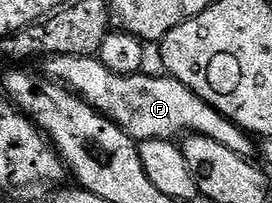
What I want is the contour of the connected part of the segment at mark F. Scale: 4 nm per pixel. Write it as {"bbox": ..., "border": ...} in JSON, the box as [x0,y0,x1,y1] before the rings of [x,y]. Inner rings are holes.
{"bbox":[42,56,254,158],"border":[[[54,56],[43,61],[44,69],[42,69],[43,75],[49,80],[57,81],[69,88],[80,96],[90,107],[94,110],[98,110],[102,113],[106,119],[112,120],[119,126],[124,133],[132,137],[133,140],[139,142],[142,140],[171,140],[175,141],[177,138],[183,137],[185,133],[195,134],[197,136],[205,136],[206,138],[214,138],[214,142],[218,142],[222,146],[226,146],[226,150],[234,150],[234,154],[248,158],[252,154],[252,143],[254,143],[253,137],[249,133],[245,132],[244,129],[239,128],[236,123],[232,120],[225,118],[222,113],[218,110],[214,110],[209,104],[202,98],[198,98],[198,94],[194,94],[186,86],[182,86],[182,82],[175,80],[171,74],[159,74],[160,76],[146,76],[147,74],[139,74],[135,76],[118,76],[112,70],[108,70],[106,66],[96,56]]]}

